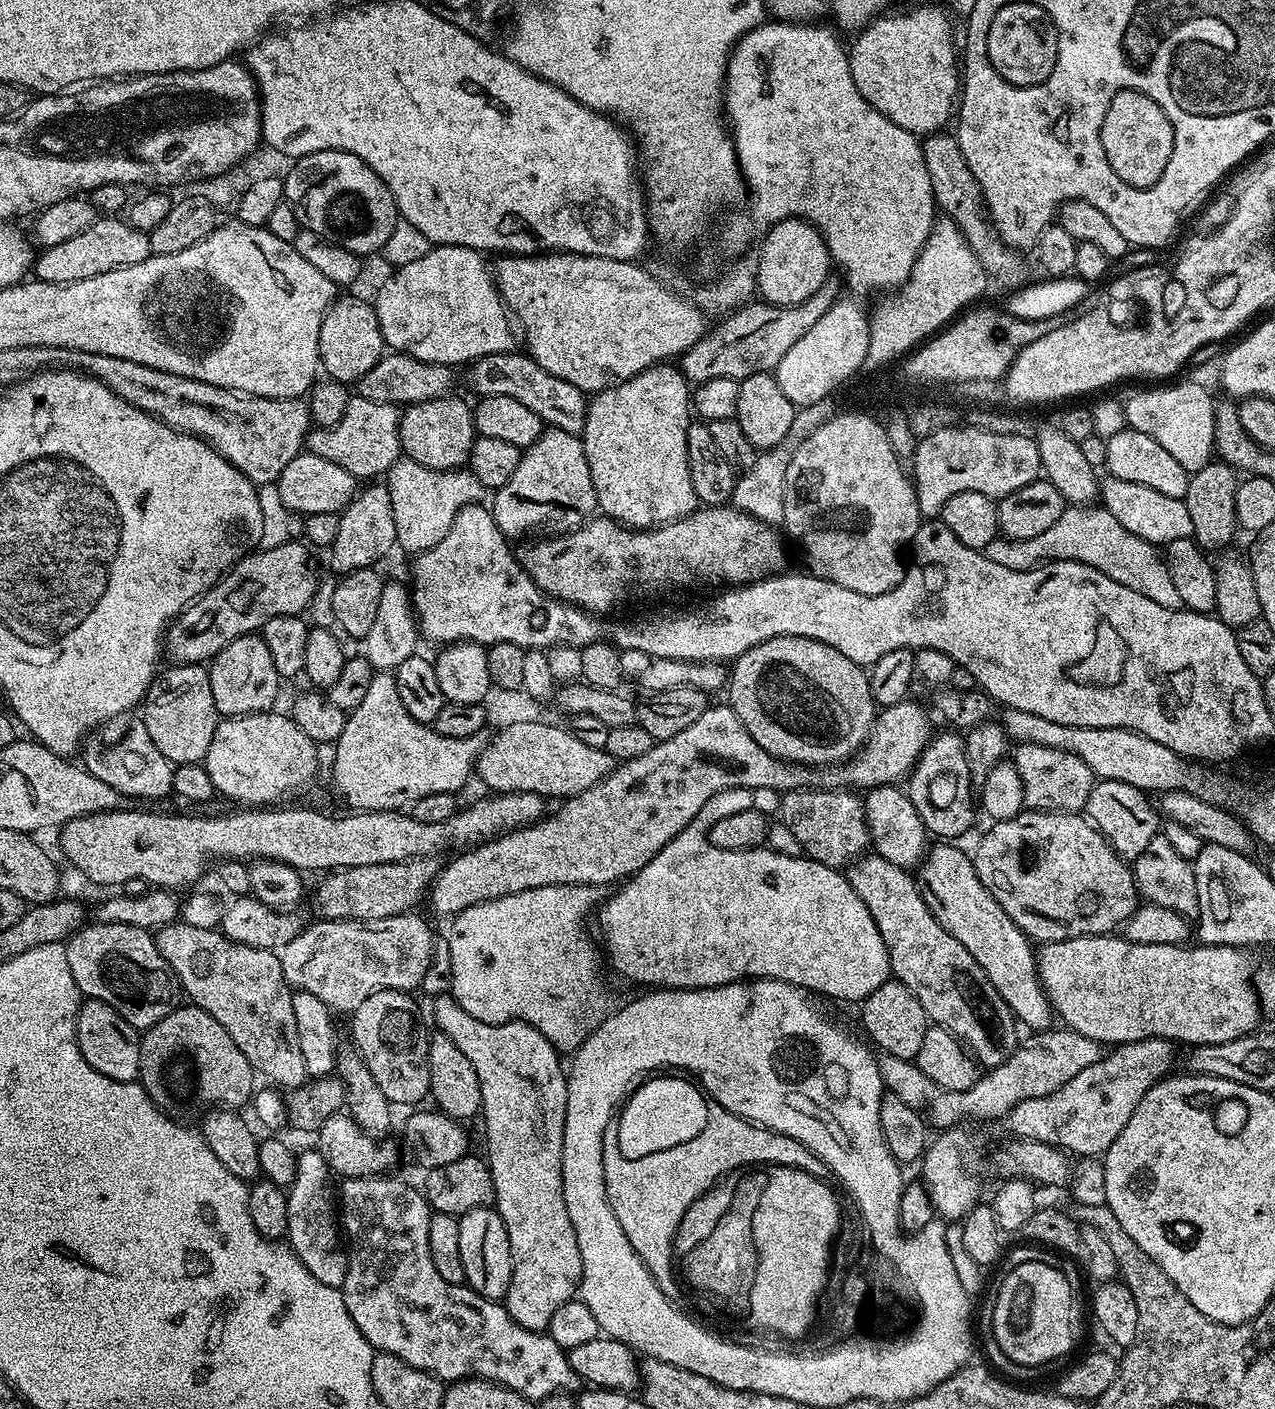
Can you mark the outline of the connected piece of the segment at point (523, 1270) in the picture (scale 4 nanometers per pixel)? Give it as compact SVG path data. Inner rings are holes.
M465 1019L463 1021L464 1029L461 1030L460 1036L458 1034L452 1036L454 1046L458 1046L458 1050L462 1050L462 1054L466 1054L466 1058L470 1058L470 1066L474 1066L474 1074L478 1074L478 1082L482 1090L482 1102L480 1107L482 1109L482 1117L484 1116L484 1132L488 1135L488 1153L486 1159L488 1162L488 1169L492 1172L494 1178L494 1190L496 1191L496 1203L494 1205L497 1212L499 1212L502 1222L506 1226L506 1234L510 1238L510 1254L512 1255L512 1277L510 1278L510 1286L508 1287L508 1294L506 1297L506 1307L510 1318L518 1326L522 1326L531 1332L544 1332L550 1326L550 1318L554 1318L554 1310L558 1310L558 1306L562 1306L567 1300L573 1299L577 1295L580 1287L580 1275L582 1274L582 1254L578 1250L578 1238L574 1234L574 1226L570 1226L570 1214L566 1214L566 1202L564 1201L564 1191L562 1190L562 1146L564 1145L564 1127L566 1126L566 1090L568 1089L568 1082L565 1073L562 1071L562 1064L560 1068L561 1057L558 1055L555 1048L549 1040L544 1039L544 1036L538 1030L534 1030L530 1025L522 1023L521 1020L511 1020L509 1024L487 1024L486 1022L478 1022L477 1020Z

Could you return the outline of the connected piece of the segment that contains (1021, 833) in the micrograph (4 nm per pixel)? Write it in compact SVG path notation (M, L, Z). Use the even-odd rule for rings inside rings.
M1025 810L1012 820L997 820L991 826L993 828L981 838L974 851L976 873L1002 910L1011 913L1019 921L1021 932L1033 941L1045 939L1044 931L1048 924L1044 916L1053 920L1053 937L1067 938L1115 933L1136 913L1138 893L1131 867L1113 850L1096 825L1083 815Z

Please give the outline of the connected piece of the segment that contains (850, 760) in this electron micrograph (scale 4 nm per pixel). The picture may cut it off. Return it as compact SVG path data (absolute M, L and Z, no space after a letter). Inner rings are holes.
M913 702L895 704L889 708L880 708L872 728L865 737L864 743L856 749L846 760L831 766L809 766L806 764L791 764L789 760L774 758L774 754L766 754L754 738L742 726L742 722L734 714L730 706L716 708L710 706L693 722L686 726L686 730L678 730L674 738L666 738L653 743L646 754L639 758L617 763L608 776L599 784L590 786L577 796L567 797L564 804L556 813L545 815L534 824L527 824L525 828L516 828L512 832L494 840L485 840L473 847L464 850L461 856L441 867L430 889L430 901L445 918L451 918L457 912L466 910L475 904L490 902L494 898L502 898L510 894L518 894L522 890L534 890L538 886L551 884L590 884L605 886L615 880L627 881L642 870L657 856L664 847L682 830L688 828L688 823L702 810L702 806L714 794L731 788L746 788L757 790L765 788L768 792L783 794L801 790L867 790L896 784L903 781L916 767L917 760L930 743L933 735L928 725L928 716Z

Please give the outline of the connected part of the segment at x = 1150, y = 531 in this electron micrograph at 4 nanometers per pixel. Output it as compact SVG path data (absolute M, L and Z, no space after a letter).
M1108 474L1103 477L1098 488L1099 499L1130 534L1142 538L1146 542L1157 546L1166 546L1170 542L1189 539L1192 535L1193 525L1183 500L1170 498L1170 494L1162 494L1159 490L1150 490L1150 486L1138 486L1138 482L1126 482L1122 478Z

